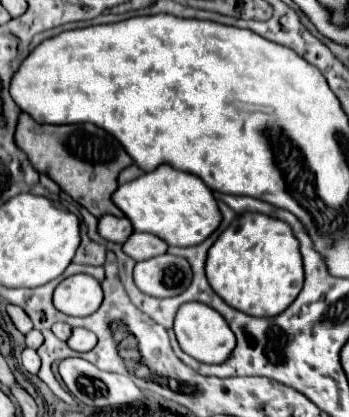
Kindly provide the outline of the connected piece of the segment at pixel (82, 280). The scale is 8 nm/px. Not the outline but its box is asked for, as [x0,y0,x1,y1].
[53,274,103,316]

